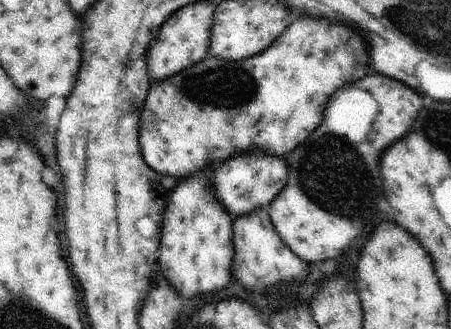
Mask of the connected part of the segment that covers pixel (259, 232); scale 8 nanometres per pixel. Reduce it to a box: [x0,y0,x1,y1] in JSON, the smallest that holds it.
[232,207,309,294]

